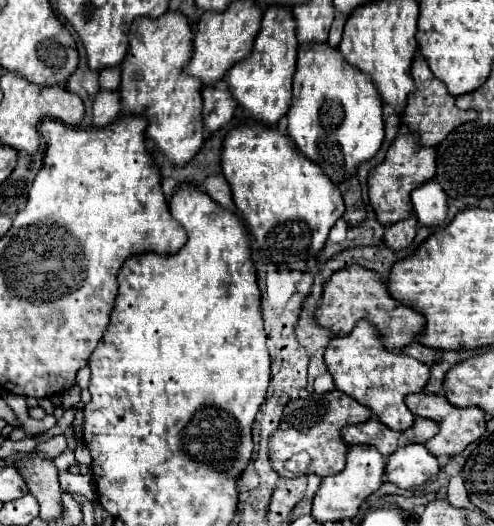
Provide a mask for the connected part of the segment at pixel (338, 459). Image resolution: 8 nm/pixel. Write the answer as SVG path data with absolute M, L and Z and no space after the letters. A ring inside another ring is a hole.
M341 390L327 394L311 394L309 398L293 400L285 406L281 424L269 440L269 460L282 477L292 478L295 474L319 474L331 476L345 468L349 446L341 438L341 428L347 424L359 424L371 418L371 410L357 404L351 396Z

